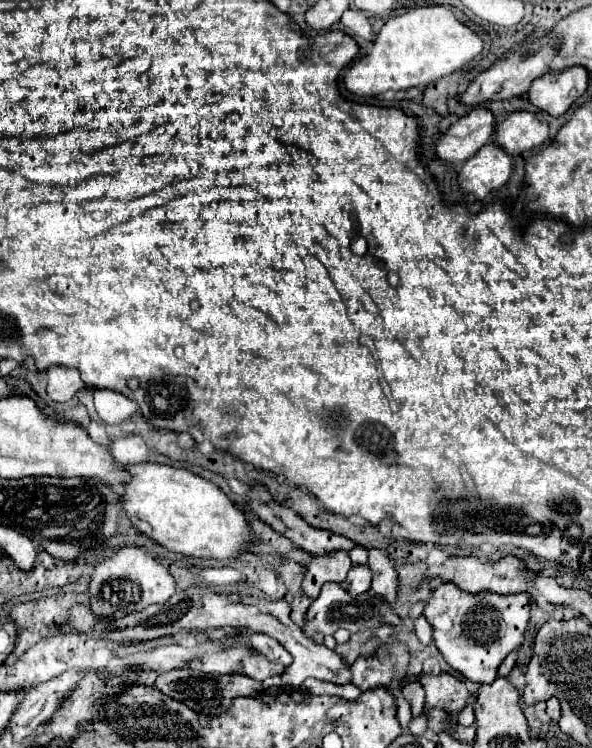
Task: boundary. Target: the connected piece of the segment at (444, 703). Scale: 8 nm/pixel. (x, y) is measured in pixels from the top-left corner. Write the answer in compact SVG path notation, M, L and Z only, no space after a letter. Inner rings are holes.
M421 672L417 678L425 688L425 712L431 708L445 708L447 712L457 714L469 702L469 692L465 684L447 672L441 672L439 676L429 676Z

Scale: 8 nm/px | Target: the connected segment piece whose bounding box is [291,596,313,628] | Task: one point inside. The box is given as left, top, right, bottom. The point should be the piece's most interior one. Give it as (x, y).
(299, 610)

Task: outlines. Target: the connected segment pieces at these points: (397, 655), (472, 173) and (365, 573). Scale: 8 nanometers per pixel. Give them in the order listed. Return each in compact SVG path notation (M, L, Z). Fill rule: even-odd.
M389 638L383 642L371 656L359 656L355 662L355 678L353 684L357 688L387 688L397 700L397 718L407 732L407 722L411 720L411 704L405 700L401 682L407 678L409 666L409 648L397 638Z
M489 142L473 158L469 158L457 180L463 194L473 194L477 200L485 200L491 192L499 190L511 176L511 158L497 144Z
M353 566L341 584L351 596L365 594L371 588L371 572L367 566Z

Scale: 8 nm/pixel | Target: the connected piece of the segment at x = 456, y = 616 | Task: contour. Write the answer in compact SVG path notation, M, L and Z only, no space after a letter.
M441 584L433 590L423 614L435 628L435 646L445 662L471 682L491 684L505 656L523 644L523 634L529 624L529 602L529 594L525 592L507 596L493 592L467 594L455 584Z

